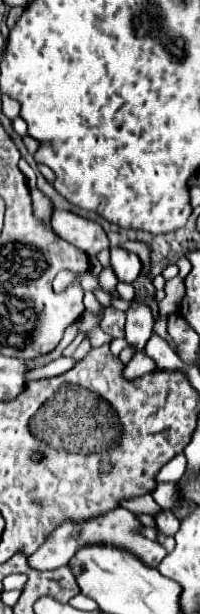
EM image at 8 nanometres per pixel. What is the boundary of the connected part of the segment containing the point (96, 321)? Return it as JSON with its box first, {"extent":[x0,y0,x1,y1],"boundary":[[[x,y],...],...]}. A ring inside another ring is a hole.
{"extent":[64,310,102,356],"boundary":[[[86,310],[84,311],[84,313],[85,314],[83,314],[79,319],[81,321],[78,322],[78,334],[73,340],[73,342],[69,344],[68,348],[64,350],[64,356],[72,356],[72,354],[74,354],[74,350],[78,348],[79,344],[84,339],[85,332],[91,330],[94,327],[99,326],[102,321],[102,317],[91,314]]]}

